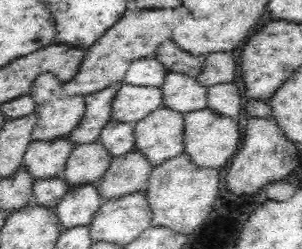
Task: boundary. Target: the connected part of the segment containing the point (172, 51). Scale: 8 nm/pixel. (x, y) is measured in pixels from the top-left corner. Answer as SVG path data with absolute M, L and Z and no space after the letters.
M172 38L157 48L155 56L165 65L168 72L182 72L192 77L202 71L206 59L206 55L193 55L185 51Z

